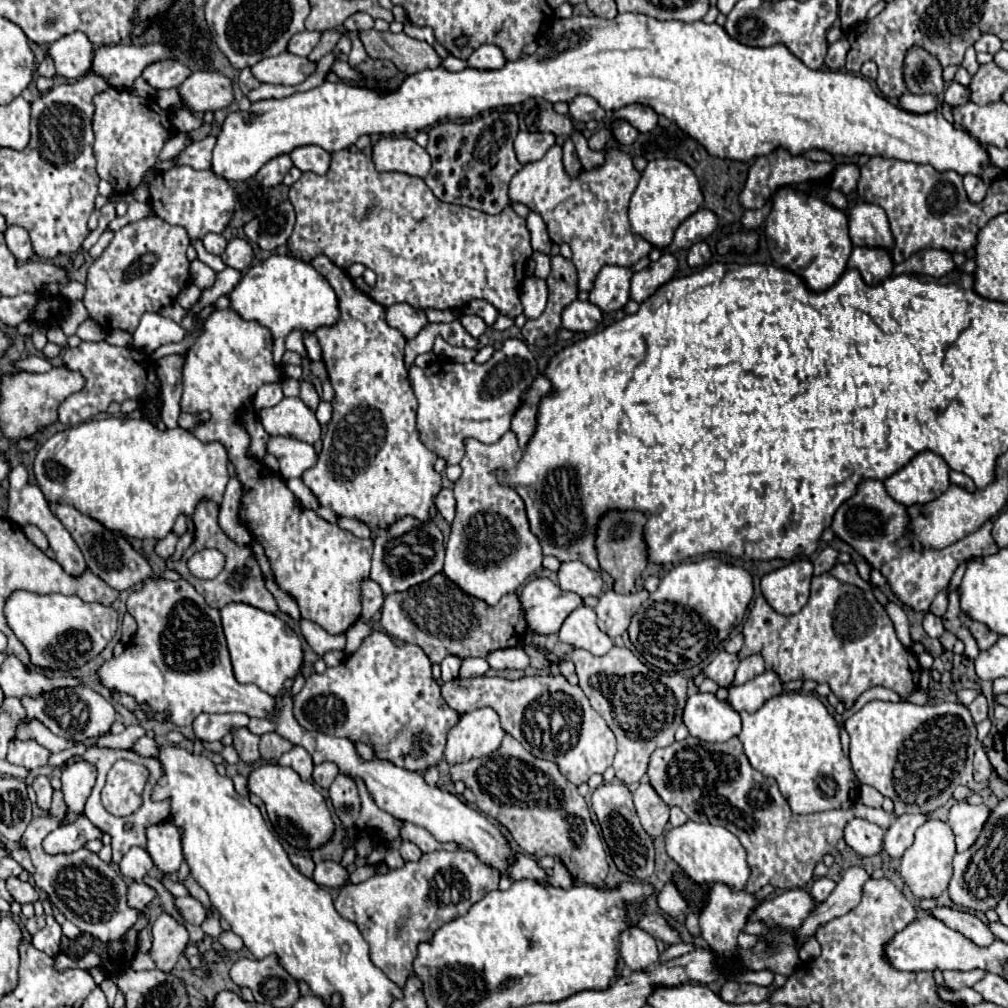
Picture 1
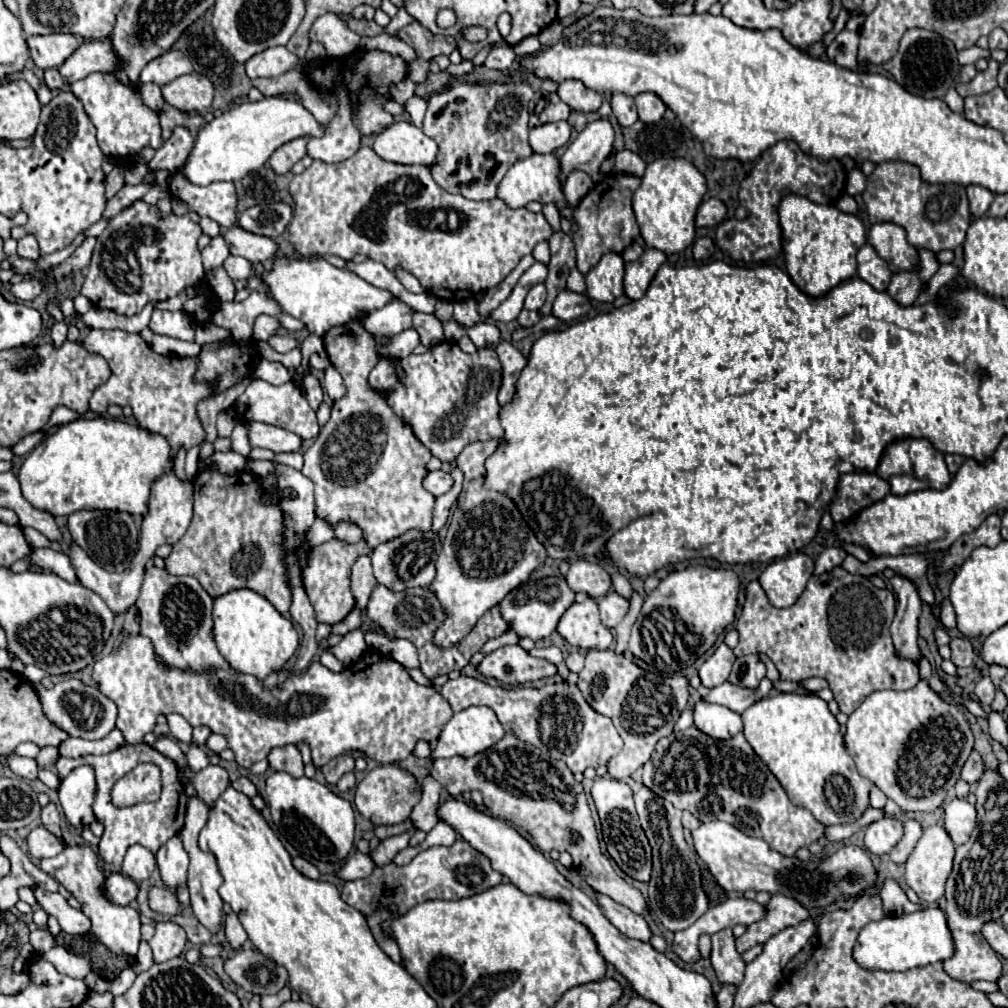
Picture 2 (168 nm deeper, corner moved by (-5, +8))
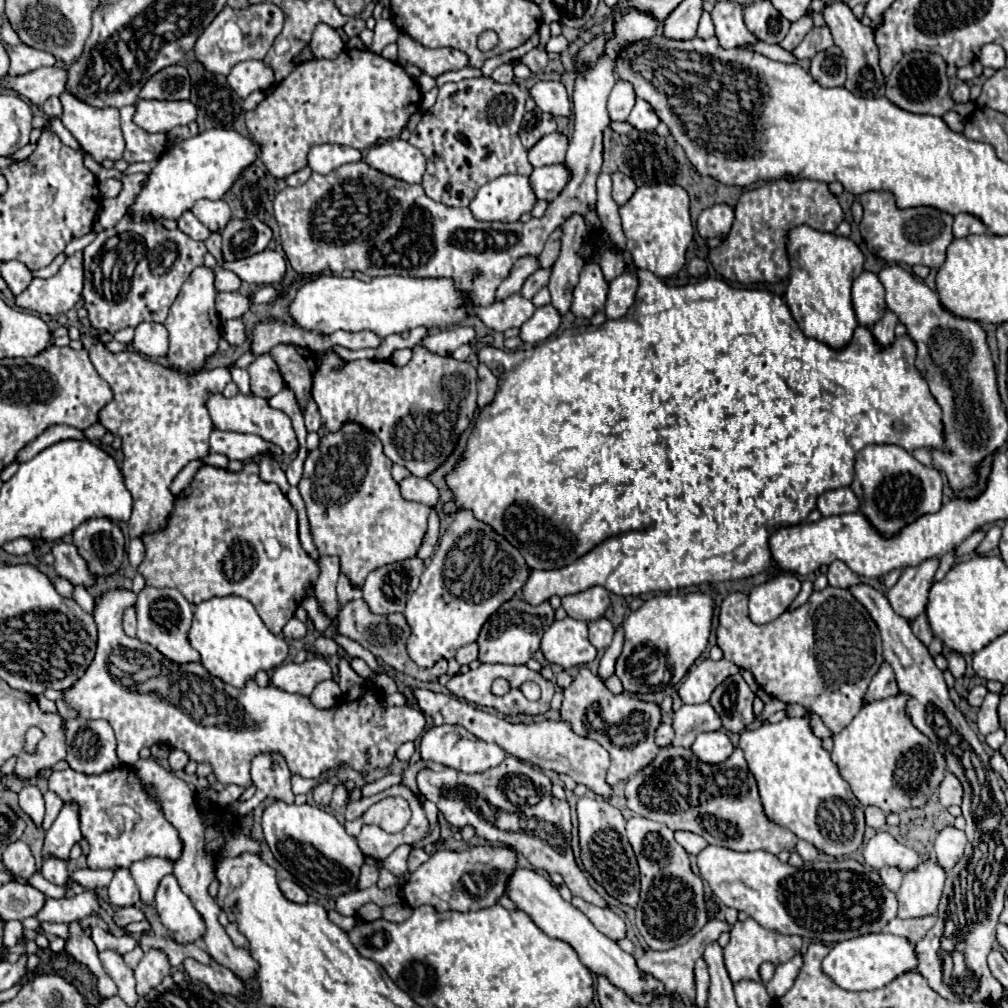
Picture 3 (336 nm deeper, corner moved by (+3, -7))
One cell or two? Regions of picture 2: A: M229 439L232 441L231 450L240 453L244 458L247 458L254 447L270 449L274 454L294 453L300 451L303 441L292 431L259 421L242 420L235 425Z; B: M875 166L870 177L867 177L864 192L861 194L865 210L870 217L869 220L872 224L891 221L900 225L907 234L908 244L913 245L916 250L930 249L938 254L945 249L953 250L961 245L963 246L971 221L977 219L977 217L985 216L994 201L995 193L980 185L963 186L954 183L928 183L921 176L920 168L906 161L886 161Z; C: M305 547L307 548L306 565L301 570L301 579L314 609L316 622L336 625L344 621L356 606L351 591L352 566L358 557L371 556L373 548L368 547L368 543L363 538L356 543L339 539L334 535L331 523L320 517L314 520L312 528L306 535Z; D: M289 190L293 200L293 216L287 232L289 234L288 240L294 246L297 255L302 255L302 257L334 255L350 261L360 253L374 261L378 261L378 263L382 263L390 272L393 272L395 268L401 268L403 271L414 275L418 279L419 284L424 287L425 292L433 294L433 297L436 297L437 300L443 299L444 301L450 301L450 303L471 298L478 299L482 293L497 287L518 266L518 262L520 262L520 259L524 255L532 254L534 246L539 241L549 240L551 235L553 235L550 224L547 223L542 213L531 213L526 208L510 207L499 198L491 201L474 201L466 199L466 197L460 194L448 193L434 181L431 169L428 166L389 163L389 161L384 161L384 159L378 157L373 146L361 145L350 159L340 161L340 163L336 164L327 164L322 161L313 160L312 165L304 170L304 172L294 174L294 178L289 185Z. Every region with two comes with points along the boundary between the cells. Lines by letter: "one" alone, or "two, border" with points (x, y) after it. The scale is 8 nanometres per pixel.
A: two, border (247, 422), (248, 440), (253, 447)
B: two, border (967, 186), (966, 195), (969, 212), (973, 218)
C: two, border (334, 536), (320, 543), (307, 549)
D: one

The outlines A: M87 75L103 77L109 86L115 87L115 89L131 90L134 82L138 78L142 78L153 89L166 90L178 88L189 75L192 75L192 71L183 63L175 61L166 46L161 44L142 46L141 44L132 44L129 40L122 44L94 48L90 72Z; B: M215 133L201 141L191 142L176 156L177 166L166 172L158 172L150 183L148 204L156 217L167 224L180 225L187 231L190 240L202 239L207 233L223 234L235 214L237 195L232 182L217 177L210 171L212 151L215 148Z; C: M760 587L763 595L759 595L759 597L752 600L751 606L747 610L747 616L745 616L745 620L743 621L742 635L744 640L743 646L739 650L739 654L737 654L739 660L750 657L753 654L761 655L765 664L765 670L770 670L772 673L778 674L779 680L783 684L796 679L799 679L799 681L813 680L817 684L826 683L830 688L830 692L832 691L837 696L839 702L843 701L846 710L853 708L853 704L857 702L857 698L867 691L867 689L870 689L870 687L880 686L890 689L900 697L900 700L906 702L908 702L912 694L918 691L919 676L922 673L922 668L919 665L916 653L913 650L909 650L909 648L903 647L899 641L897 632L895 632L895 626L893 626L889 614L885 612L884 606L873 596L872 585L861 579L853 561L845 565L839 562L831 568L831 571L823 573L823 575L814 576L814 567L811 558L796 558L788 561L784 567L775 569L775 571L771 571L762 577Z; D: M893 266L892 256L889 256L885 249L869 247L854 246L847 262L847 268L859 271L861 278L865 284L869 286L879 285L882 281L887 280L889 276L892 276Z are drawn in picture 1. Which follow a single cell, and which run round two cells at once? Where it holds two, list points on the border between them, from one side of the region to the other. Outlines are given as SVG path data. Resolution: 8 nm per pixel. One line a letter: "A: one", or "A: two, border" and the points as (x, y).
A: two, border (171, 58), (156, 60), (149, 64), (140, 73), (140, 77)
B: two, border (177, 165), (187, 165), (195, 169), (209, 170)
C: two, border (813, 575), (810, 580), (808, 598), (797, 612), (790, 614), (778, 612), (761, 596)
D: one

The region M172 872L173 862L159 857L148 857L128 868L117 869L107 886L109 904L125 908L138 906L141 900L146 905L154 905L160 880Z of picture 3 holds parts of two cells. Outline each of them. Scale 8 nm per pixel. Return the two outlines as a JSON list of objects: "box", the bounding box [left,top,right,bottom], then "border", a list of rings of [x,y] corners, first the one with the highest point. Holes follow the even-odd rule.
[{"box":[128,857,173,905],"border":[[[148,857],[132,863],[128,870],[138,887],[140,900],[146,905],[154,905],[156,889],[160,880],[173,872],[173,862],[159,857]]]},{"box":[107,868,140,908],"border":[[[119,868],[107,886],[109,904],[113,907],[125,908],[140,904],[140,893],[128,868]]]}]

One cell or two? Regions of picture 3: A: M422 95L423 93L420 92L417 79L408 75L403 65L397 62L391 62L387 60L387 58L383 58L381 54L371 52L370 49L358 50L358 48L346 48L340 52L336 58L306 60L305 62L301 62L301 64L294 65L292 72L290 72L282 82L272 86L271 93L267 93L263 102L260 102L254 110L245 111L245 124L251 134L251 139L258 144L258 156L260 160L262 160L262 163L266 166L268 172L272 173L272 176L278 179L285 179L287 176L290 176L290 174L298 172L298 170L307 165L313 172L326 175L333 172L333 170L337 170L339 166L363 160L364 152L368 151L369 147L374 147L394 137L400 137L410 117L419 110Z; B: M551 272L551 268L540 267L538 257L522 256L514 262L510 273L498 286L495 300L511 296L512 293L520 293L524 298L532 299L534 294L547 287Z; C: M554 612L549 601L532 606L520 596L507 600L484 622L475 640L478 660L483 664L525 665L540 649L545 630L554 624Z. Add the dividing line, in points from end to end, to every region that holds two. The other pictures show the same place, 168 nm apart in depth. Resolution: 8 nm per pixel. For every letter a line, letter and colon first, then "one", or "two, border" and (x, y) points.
A: two, border (363, 152), (340, 143), (319, 143), (307, 153), (308, 164)
B: two, border (540, 267), (523, 282), (519, 292)
C: one

